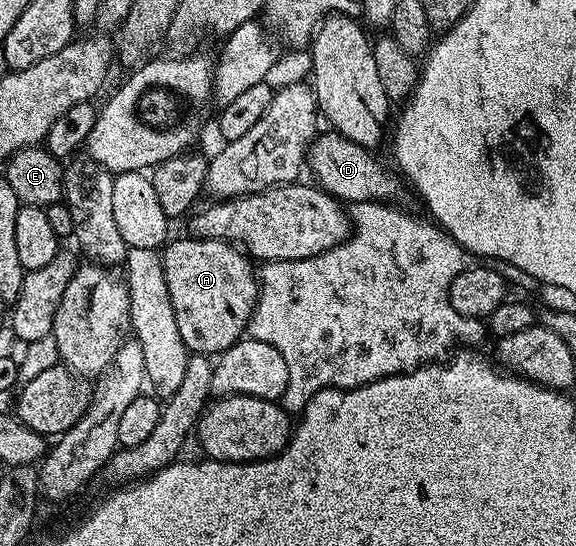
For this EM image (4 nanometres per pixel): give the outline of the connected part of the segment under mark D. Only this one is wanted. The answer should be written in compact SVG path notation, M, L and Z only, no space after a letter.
M334 132L320 133L307 151L306 165L315 173L314 181L334 198L347 204L357 202L398 203L405 191L405 182L394 169L379 166L372 151L366 146L353 144L353 140L342 138Z

